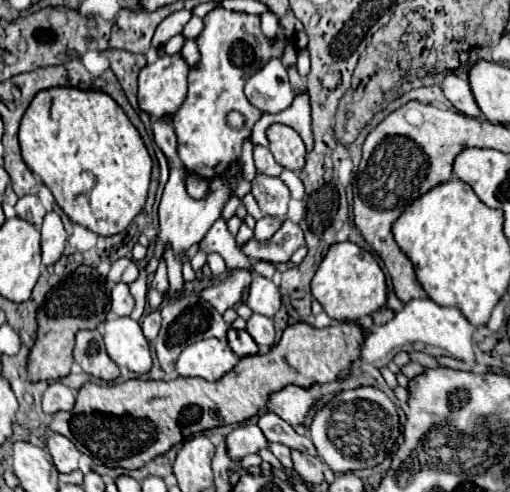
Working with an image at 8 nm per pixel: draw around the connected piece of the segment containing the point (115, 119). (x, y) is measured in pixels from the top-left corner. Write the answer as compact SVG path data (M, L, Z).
M75 87L39 91L23 115L18 139L25 165L49 187L57 205L73 223L91 229L99 237L111 237L125 231L143 209L153 161L139 131L127 119L123 109L103 91L83 91Z

